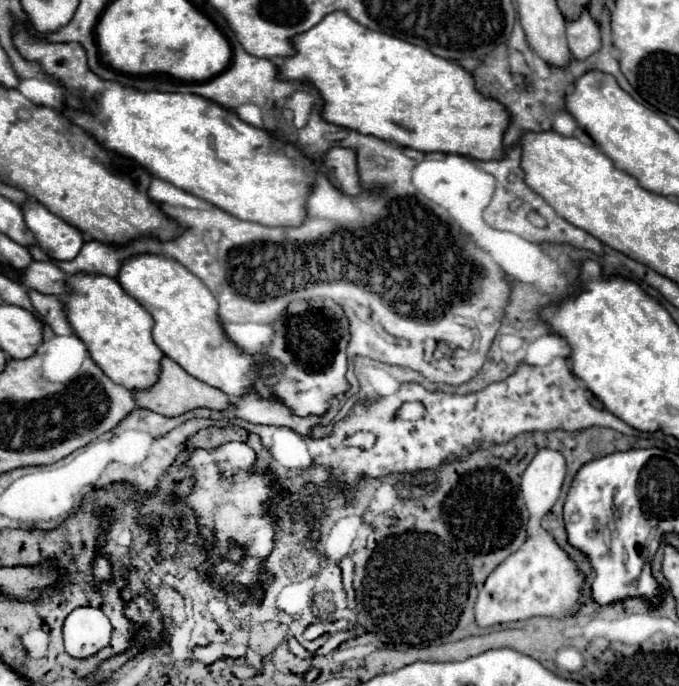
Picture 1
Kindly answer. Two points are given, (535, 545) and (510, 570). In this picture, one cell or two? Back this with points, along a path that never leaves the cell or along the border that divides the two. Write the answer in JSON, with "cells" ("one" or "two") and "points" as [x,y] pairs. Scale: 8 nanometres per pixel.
{"cells":"one","points":[[523,555]]}

